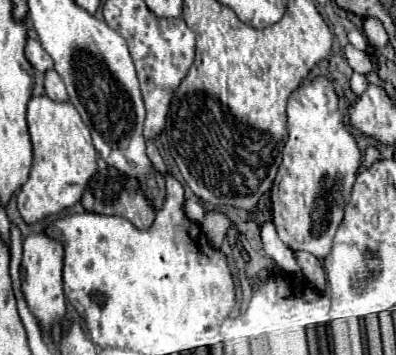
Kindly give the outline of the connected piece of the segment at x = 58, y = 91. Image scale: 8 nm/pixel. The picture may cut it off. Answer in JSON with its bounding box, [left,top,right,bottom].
[44,71,68,101]

